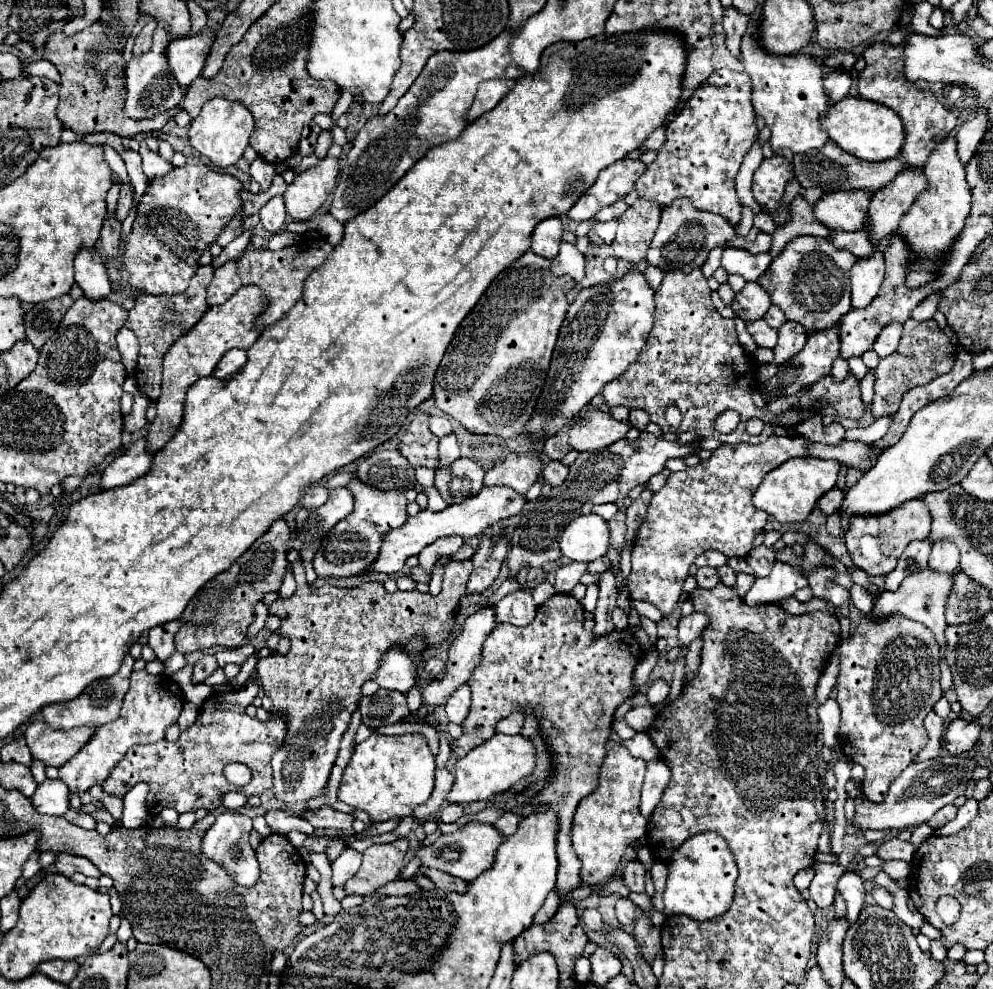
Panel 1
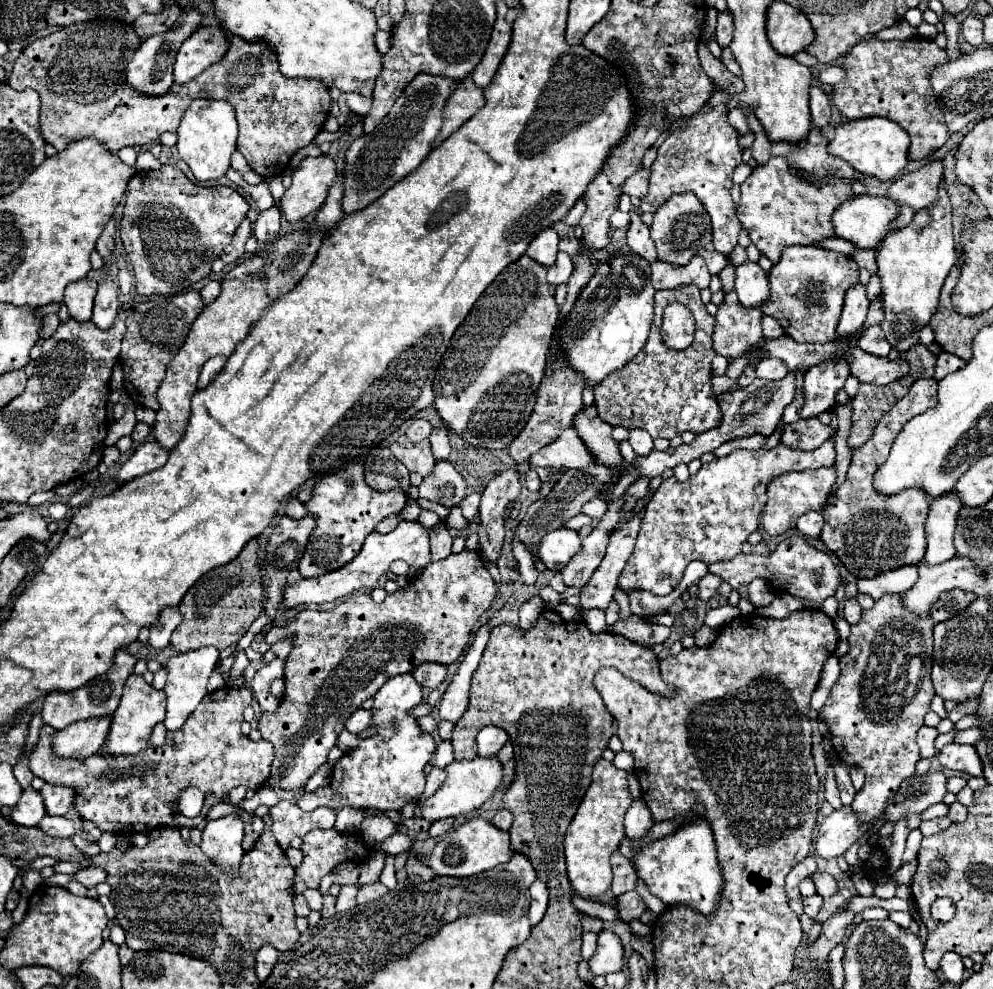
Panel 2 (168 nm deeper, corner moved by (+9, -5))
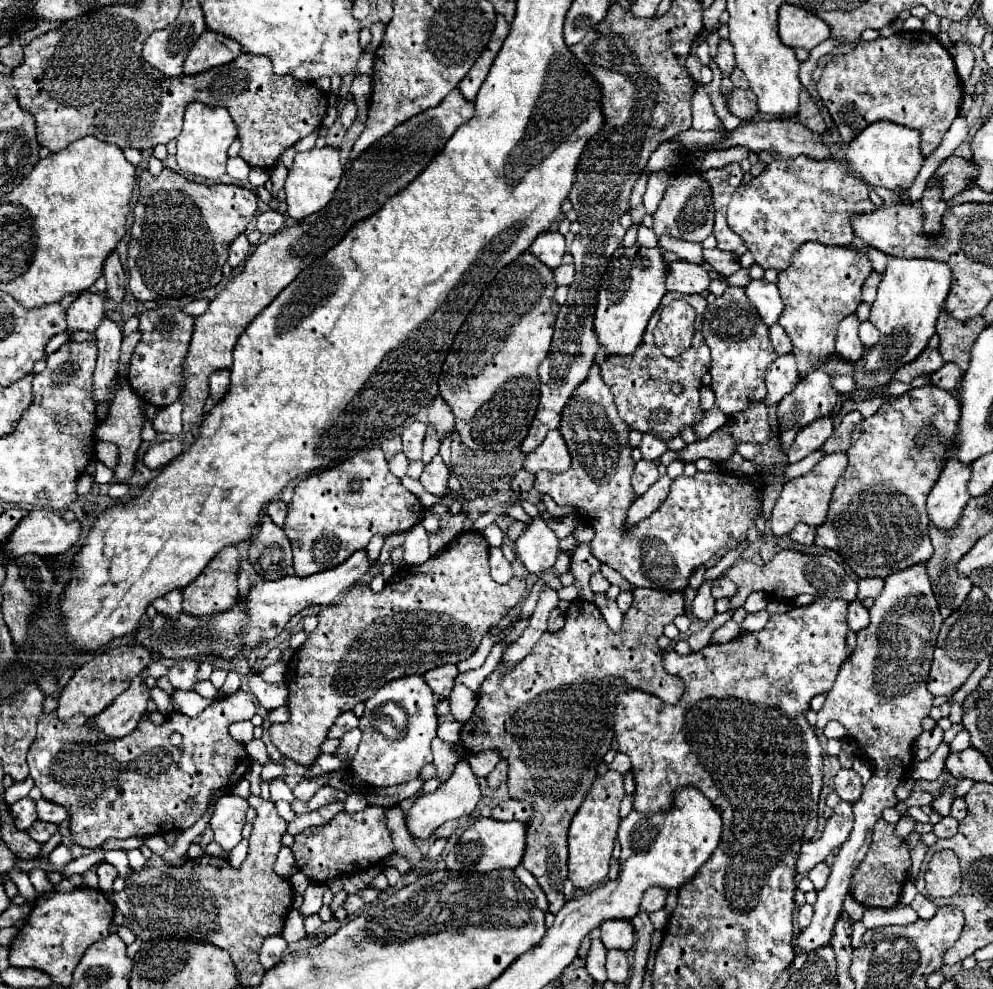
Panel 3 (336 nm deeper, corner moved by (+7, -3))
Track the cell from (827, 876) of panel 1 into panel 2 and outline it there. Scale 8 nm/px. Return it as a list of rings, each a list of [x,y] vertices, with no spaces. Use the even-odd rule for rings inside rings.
[[[814,894],[808,898],[802,898],[802,902],[804,902],[804,914],[808,914],[810,918],[816,918],[816,914],[822,908],[822,898],[818,894]]]

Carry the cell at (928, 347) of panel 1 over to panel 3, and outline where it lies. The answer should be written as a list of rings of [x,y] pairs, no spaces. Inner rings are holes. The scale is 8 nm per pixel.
[[[852,410],[844,416],[844,420],[840,422],[840,426],[834,428],[834,434],[828,438],[828,442],[822,446],[826,454],[832,452],[846,452],[850,448],[850,434],[854,432],[854,426],[858,422],[862,422],[864,416],[858,410]]]

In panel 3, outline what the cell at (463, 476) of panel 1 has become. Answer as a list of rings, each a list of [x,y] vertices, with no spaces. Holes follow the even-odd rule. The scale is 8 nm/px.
[[[436,454],[432,458],[432,462],[424,466],[420,482],[430,494],[444,496],[444,494],[448,494],[448,480],[450,480],[450,468],[444,464],[442,456]]]

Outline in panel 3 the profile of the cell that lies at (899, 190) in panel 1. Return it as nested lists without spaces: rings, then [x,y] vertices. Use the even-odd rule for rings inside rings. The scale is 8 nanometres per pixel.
[[[958,156],[946,158],[934,172],[934,176],[928,180],[930,186],[940,186],[942,188],[942,198],[950,200],[956,194],[960,194],[968,182],[974,180],[976,166],[974,162],[968,162]]]

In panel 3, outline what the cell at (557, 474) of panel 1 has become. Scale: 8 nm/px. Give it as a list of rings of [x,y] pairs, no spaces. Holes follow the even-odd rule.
[[[518,470],[512,478],[512,490],[514,492],[524,492],[524,490],[530,490],[534,484],[534,474],[526,472],[526,470]]]

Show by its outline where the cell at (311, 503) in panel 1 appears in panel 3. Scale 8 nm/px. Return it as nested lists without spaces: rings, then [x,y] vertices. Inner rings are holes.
[[[282,500],[270,502],[270,506],[268,506],[268,516],[272,518],[272,522],[274,522],[274,524],[284,526],[286,514],[288,514],[288,504],[286,504],[286,502],[282,502]]]

